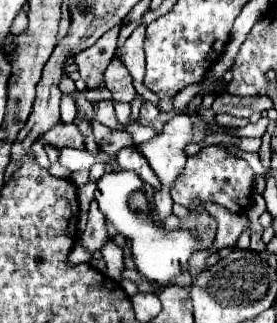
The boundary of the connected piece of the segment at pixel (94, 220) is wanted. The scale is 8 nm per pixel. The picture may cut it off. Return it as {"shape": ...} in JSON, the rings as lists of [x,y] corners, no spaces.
{"shape":[[[92,201],[90,203],[90,211],[88,211],[88,225],[78,235],[78,241],[76,243],[80,247],[84,247],[86,251],[94,251],[94,249],[100,249],[106,241],[108,241],[108,235],[106,235],[106,219],[98,211],[96,201]]]}

